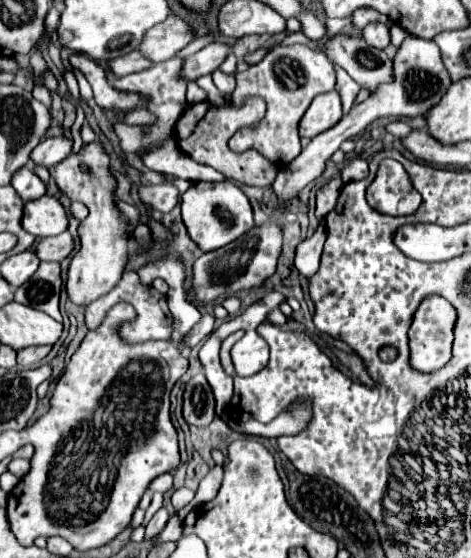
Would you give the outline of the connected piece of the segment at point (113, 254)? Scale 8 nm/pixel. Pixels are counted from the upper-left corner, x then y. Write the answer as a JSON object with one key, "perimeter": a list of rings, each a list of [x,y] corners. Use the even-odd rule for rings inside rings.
{"perimeter":[[[91,142],[83,146],[79,154],[71,154],[61,164],[49,168],[51,176],[55,178],[59,190],[67,194],[71,200],[79,200],[89,208],[89,216],[79,226],[79,242],[81,250],[73,254],[67,274],[67,294],[69,300],[77,306],[87,306],[93,300],[105,296],[111,292],[117,282],[121,280],[121,274],[125,270],[127,262],[127,238],[129,238],[129,224],[119,220],[119,212],[113,202],[115,194],[115,180],[109,172],[109,156],[105,154],[103,146],[99,142]],[[85,160],[89,166],[89,172],[81,172],[79,164]]]}

